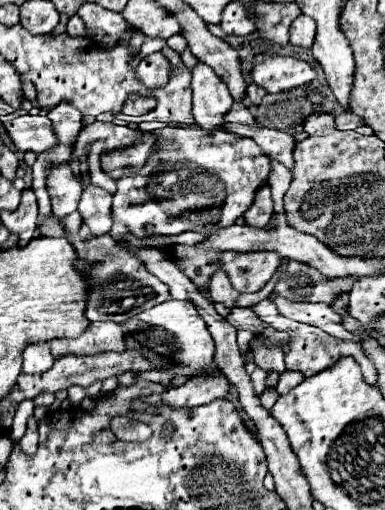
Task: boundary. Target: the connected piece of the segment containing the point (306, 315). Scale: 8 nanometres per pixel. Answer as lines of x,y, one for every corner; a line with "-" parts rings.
271,298
277,308
287,316
287,318
297,318
299,322
317,326
335,338
353,338
355,334
343,326
341,314
337,314
329,304
311,304
311,302
289,302
287,298

